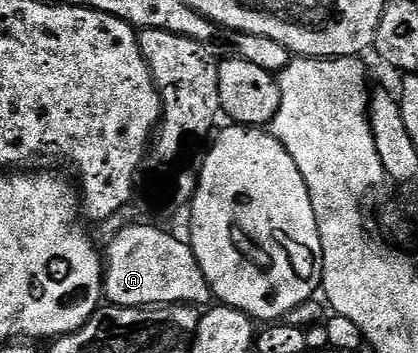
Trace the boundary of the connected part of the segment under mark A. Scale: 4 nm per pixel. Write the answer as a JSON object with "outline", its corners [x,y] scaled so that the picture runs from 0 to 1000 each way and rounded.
{"outline":[[[323,632],[316,643],[294,643],[266,677],[256,711],[251,700],[251,765],[246,771],[246,833],[254,856],[268,870],[414,870],[421,864],[445,864],[469,875],[486,875],[507,856],[505,810],[490,785],[490,773],[481,762],[481,751],[467,725],[464,697],[455,686],[447,688],[438,677],[426,677],[419,666],[407,666],[400,654],[388,654],[380,643],[359,643],[352,632]]]}

